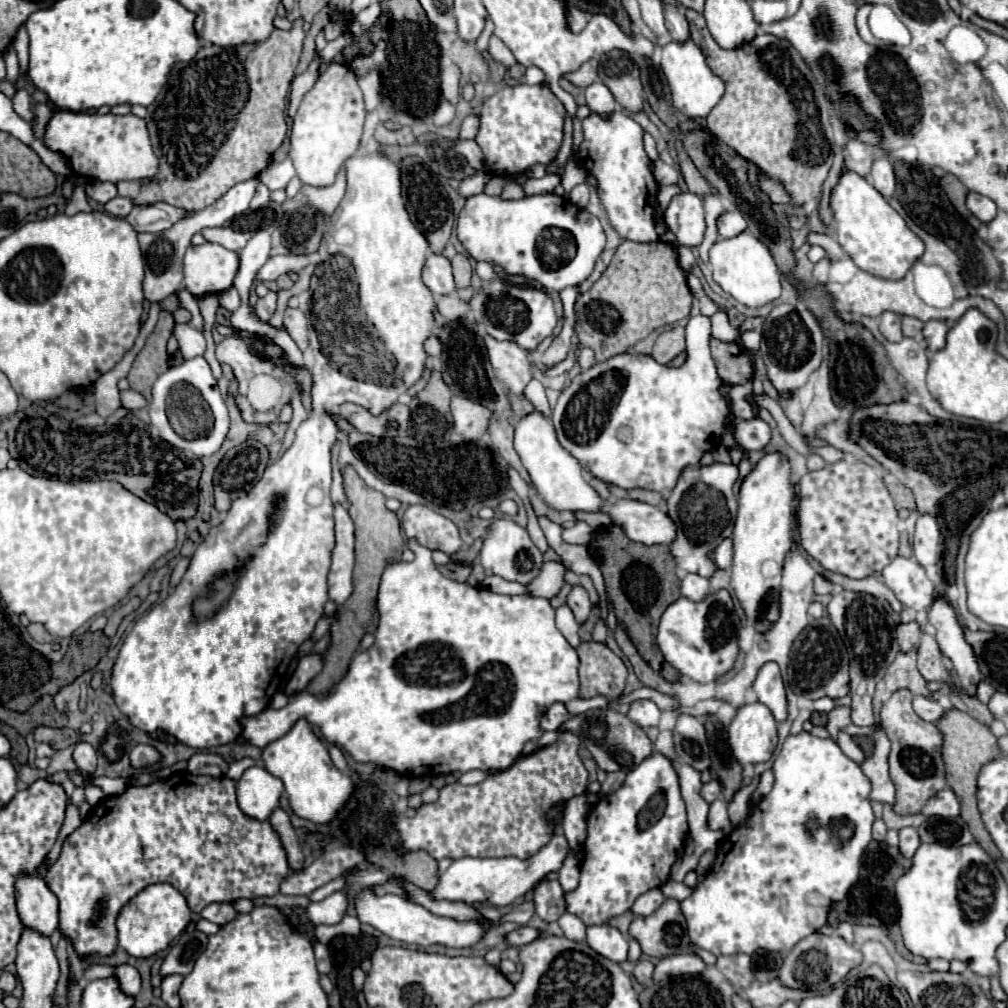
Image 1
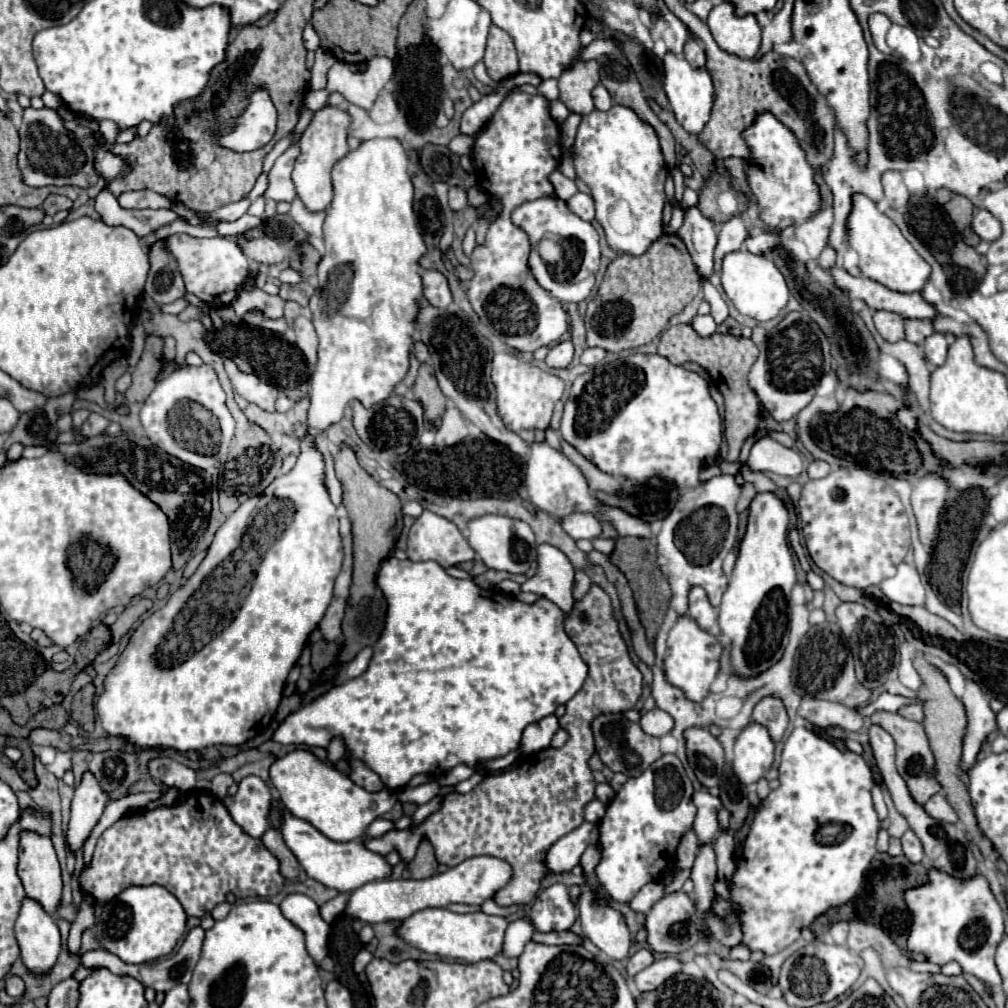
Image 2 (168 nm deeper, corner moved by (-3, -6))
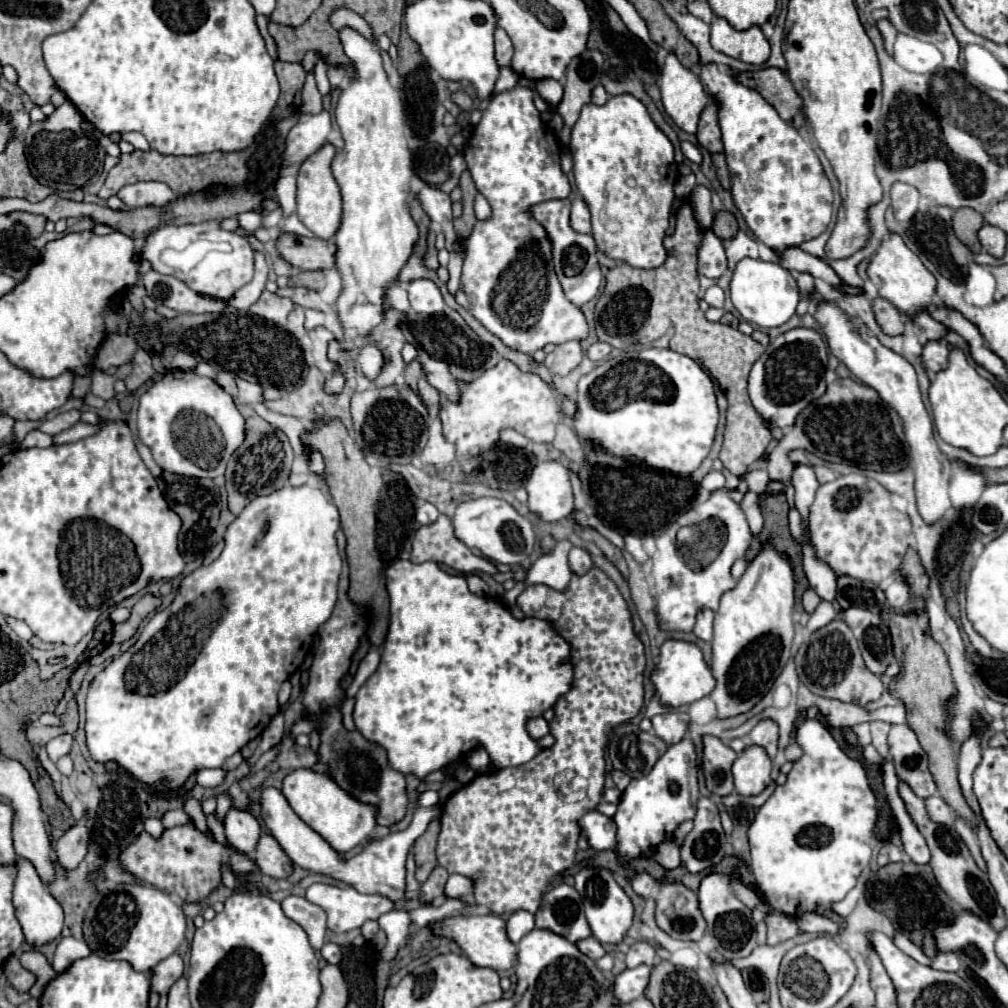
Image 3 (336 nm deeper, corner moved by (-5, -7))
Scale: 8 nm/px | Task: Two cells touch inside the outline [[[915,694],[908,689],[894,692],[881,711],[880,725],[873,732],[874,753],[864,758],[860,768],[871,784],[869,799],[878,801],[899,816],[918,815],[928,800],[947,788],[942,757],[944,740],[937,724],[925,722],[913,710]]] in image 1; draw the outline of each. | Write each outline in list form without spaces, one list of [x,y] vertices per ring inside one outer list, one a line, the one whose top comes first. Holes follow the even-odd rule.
[[[908,689],[894,692],[881,711],[880,725],[887,730],[891,750],[888,754],[890,779],[895,786],[894,805],[890,810],[899,816],[918,815],[928,800],[947,788],[947,773],[942,757],[944,740],[937,724],[925,722],[913,710],[915,694]]]
[[[878,725],[873,732],[874,753],[864,758],[860,768],[864,776],[871,784],[869,799],[878,801],[884,806],[894,805],[895,786],[890,779],[888,754],[891,750],[891,743],[888,739],[887,730]]]

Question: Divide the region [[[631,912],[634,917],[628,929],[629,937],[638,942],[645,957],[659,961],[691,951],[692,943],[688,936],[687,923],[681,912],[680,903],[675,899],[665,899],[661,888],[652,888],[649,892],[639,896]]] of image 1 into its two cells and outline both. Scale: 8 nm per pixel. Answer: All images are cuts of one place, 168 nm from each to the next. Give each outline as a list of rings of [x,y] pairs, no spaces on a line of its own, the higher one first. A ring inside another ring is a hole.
[[[652,888],[649,892],[638,897],[631,908],[631,912],[634,916],[651,916],[658,911],[658,908],[662,907],[664,902],[665,897],[661,888]]]
[[[665,899],[662,907],[651,916],[634,916],[628,929],[629,937],[638,942],[645,957],[659,961],[670,956],[687,954],[690,950],[690,937],[687,923],[681,912],[680,903],[675,899]]]

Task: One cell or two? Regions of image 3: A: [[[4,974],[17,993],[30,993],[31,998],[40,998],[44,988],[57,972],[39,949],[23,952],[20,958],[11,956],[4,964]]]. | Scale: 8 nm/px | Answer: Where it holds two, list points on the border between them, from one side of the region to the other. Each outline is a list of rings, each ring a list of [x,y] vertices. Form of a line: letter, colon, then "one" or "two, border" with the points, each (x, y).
A: two, border (20, 958), (20, 964), (35, 977), (28, 992)

